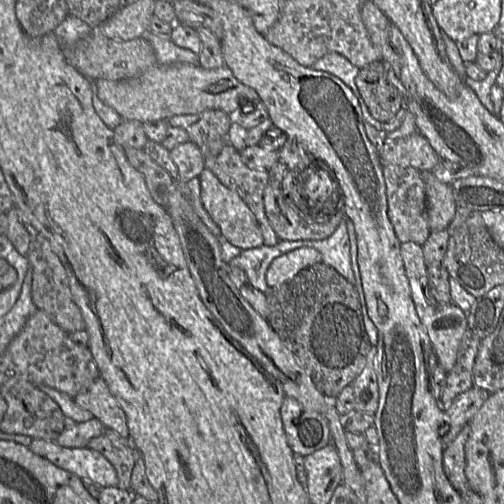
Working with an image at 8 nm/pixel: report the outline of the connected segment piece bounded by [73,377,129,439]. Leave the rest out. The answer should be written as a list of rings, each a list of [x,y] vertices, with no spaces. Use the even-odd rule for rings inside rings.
[[[101,377],[73,400],[76,405],[91,412],[106,428],[113,429],[122,437],[129,439],[126,414]]]

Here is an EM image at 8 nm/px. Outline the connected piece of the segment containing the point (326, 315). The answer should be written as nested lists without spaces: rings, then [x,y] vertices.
[[[320,261],[264,293],[269,307],[267,322],[290,347],[319,392],[333,400],[361,373],[371,350],[355,286]]]

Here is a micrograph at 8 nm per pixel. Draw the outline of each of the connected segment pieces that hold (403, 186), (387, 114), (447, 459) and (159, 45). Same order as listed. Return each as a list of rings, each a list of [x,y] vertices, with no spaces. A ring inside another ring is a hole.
[[[383,166],[386,184],[388,217],[401,243],[414,242],[423,245],[430,234],[425,194],[421,172],[412,167]]]
[[[382,60],[362,67],[355,84],[372,117],[381,123],[392,120],[404,106],[404,98],[389,82]]]
[[[466,424],[455,439],[445,446],[443,451],[444,472],[451,485],[460,494],[471,489],[465,474],[465,444],[470,431],[470,425]]]
[[[147,30],[143,35],[153,46],[157,64],[187,63],[199,65],[199,55],[195,52],[175,45],[168,36],[158,35]]]

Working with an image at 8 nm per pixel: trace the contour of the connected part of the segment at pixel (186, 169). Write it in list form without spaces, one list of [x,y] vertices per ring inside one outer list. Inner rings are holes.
[[[191,141],[174,147],[170,156],[178,170],[176,182],[188,183],[205,169],[205,153]]]

